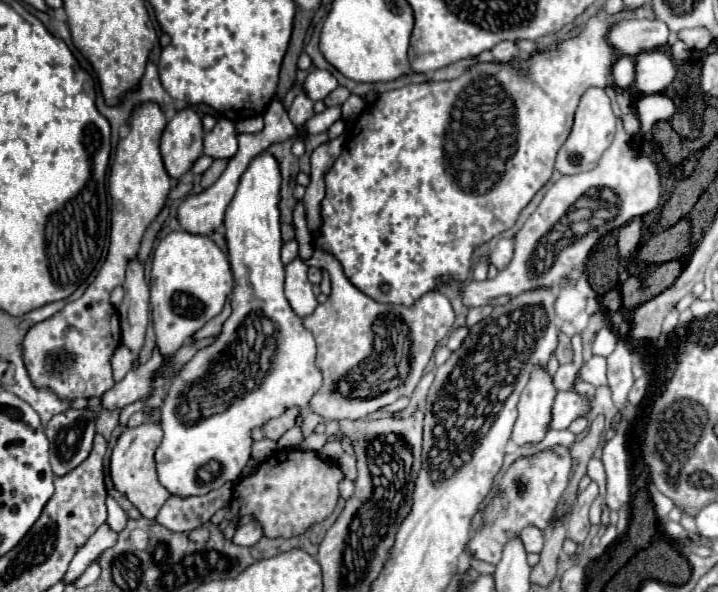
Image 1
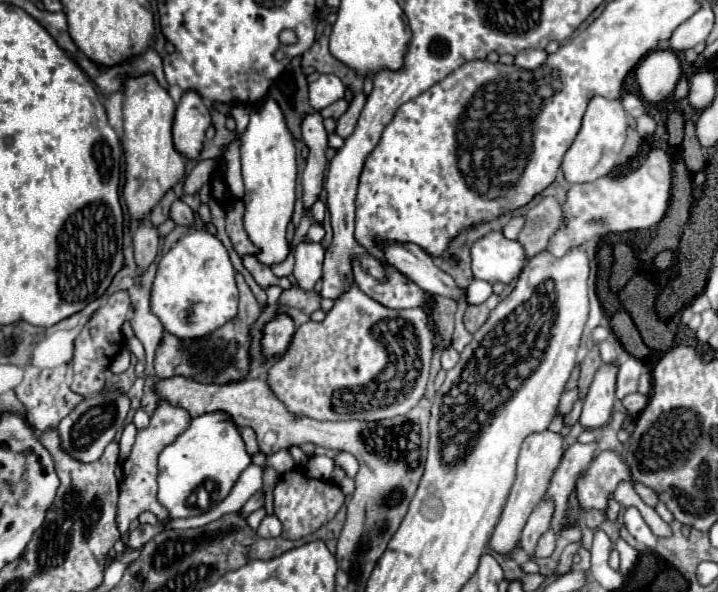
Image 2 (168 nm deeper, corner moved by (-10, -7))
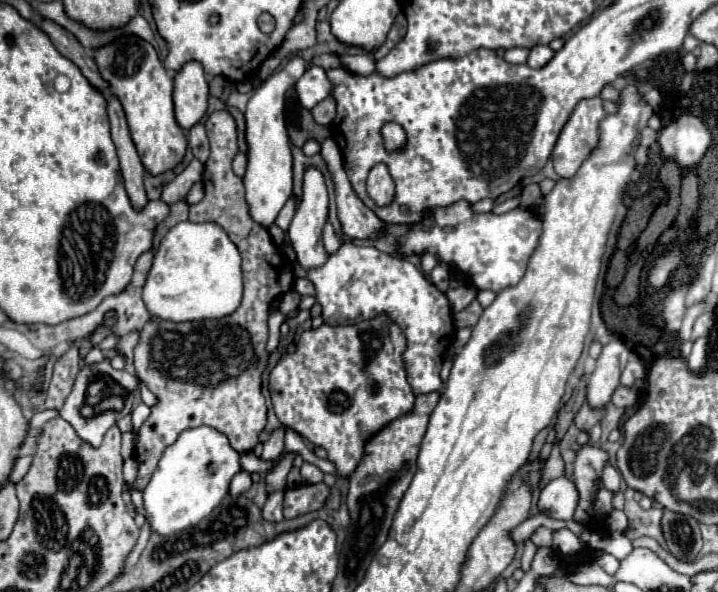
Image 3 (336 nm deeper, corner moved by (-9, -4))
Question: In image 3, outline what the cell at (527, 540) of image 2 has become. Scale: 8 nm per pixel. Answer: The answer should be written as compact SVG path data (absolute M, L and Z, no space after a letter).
M571 478L551 480L539 498L539 508L557 520L573 520L579 502L579 492Z

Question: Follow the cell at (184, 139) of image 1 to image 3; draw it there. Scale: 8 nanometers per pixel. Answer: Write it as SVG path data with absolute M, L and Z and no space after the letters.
M197 60L185 62L183 68L175 74L175 88L173 88L175 118L181 128L189 130L205 116L207 96L209 88L201 62Z

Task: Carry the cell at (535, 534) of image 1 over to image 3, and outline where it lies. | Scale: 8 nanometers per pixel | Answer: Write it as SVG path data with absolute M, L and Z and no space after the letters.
M539 526L539 528L533 532L531 540L533 540L535 546L551 546L551 542L553 542L553 534L551 534L549 528Z

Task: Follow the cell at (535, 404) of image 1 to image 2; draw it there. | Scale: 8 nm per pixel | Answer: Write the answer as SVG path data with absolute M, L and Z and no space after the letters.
M550 429L540 431L540 433L532 433L524 439L522 443L522 451L518 457L518 471L516 471L516 481L512 485L510 497L506 501L506 507L502 511L500 523L496 525L496 531L490 537L490 545L492 549L500 551L500 553L510 553L514 551L514 547L520 541L520 531L528 519L528 515L534 511L534 507L540 503L540 499L544 497L544 491L550 483L550 477L562 457L564 451L564 437L560 433L552 433Z

